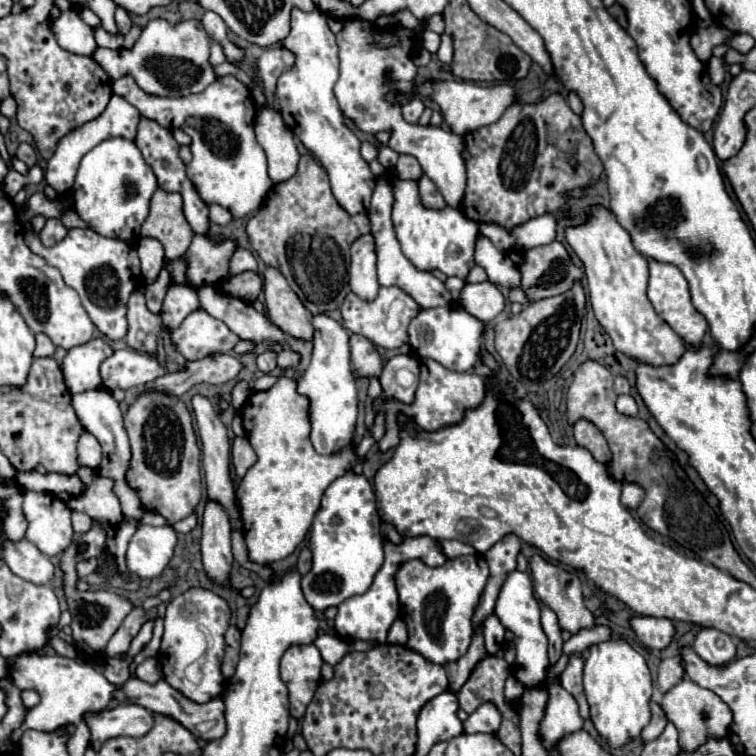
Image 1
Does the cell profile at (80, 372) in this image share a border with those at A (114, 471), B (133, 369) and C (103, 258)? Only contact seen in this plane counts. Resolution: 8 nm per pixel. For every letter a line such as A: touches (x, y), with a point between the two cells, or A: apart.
A: touches (86, 390)
B: touches (100, 366)
C: touches (105, 338)

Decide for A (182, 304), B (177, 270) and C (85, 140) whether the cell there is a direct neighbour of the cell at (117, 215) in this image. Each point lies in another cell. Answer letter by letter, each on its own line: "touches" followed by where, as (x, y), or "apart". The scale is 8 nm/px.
A: apart
B: apart
C: touches (89, 151)

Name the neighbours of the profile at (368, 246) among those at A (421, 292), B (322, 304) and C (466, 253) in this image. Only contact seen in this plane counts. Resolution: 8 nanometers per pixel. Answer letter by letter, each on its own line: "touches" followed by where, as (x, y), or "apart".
A: touches (375, 259)
B: touches (354, 241)
C: apart

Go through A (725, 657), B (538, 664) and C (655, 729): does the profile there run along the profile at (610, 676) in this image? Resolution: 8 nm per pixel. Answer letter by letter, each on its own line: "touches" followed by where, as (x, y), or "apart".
A: apart
B: apart
C: touches (648, 720)

